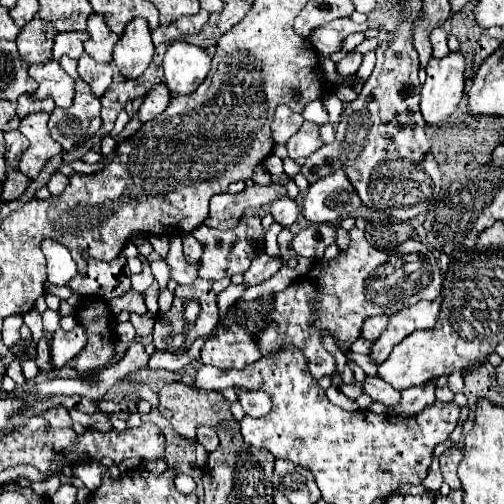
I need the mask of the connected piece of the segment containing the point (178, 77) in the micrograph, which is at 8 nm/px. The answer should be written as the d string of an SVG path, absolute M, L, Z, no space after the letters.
M176 40L164 54L166 84L172 94L194 92L210 72L210 56L204 48Z

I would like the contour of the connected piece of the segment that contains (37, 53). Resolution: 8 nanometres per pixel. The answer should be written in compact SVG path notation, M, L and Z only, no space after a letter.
M38 16L32 18L18 34L16 44L20 56L28 64L46 64L52 60L52 44L56 36L56 28Z

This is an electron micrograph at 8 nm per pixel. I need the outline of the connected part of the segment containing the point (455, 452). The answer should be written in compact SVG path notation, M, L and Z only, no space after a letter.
M458 446L446 450L442 456L440 456L440 470L444 474L444 482L452 488L452 490L458 490L460 488L460 480L458 480L458 474L456 474L456 468L462 460L462 450Z

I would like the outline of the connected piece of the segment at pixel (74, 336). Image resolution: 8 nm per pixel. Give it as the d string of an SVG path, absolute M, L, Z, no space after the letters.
M80 324L74 326L70 332L64 332L62 328L58 328L54 332L54 338L52 338L52 344L50 344L52 366L56 370L66 366L84 348L84 344L86 344L86 332Z

